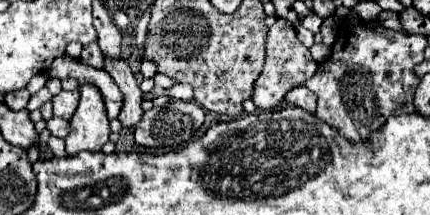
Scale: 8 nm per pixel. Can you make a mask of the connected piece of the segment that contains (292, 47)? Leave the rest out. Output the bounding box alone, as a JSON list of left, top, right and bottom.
[252,17,318,109]

